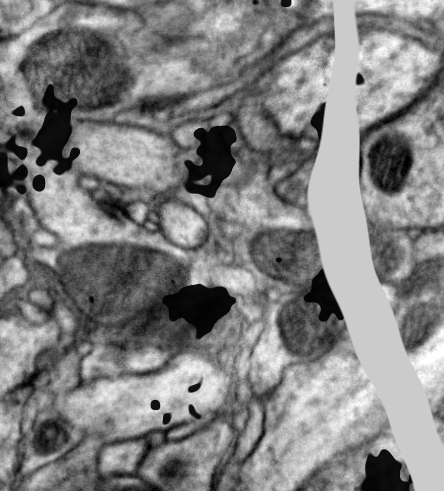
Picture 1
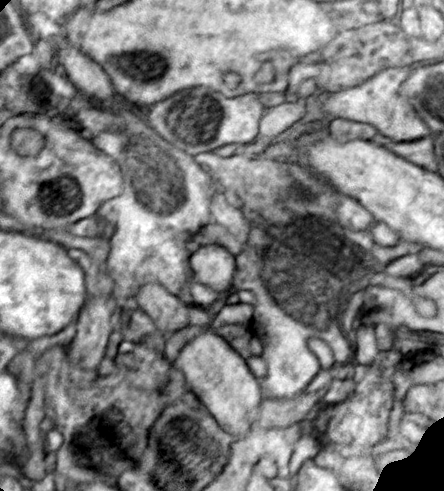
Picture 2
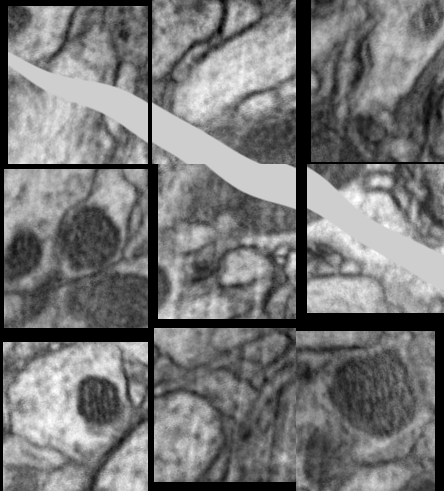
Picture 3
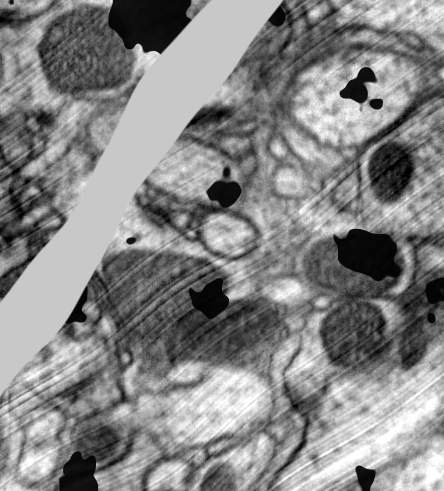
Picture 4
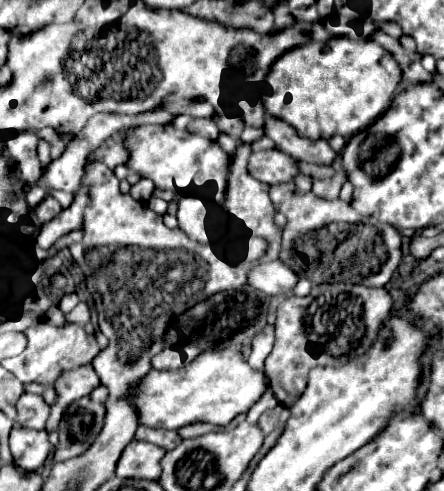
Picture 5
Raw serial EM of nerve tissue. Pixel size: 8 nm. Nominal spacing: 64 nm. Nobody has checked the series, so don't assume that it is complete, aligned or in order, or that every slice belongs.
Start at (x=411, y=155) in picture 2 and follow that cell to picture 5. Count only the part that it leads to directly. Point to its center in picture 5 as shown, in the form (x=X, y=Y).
(x=139, y=460)

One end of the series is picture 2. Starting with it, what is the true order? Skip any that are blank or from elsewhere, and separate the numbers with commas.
2, 3, 1, 4, 5

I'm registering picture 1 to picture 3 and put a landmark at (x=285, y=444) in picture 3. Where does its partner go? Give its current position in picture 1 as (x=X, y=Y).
(x=227, y=38)

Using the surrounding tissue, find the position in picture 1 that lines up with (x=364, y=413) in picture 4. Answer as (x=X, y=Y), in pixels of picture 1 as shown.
(x=316, y=402)

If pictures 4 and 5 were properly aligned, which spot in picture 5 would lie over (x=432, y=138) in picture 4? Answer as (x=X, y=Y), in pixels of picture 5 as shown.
(x=418, y=129)

